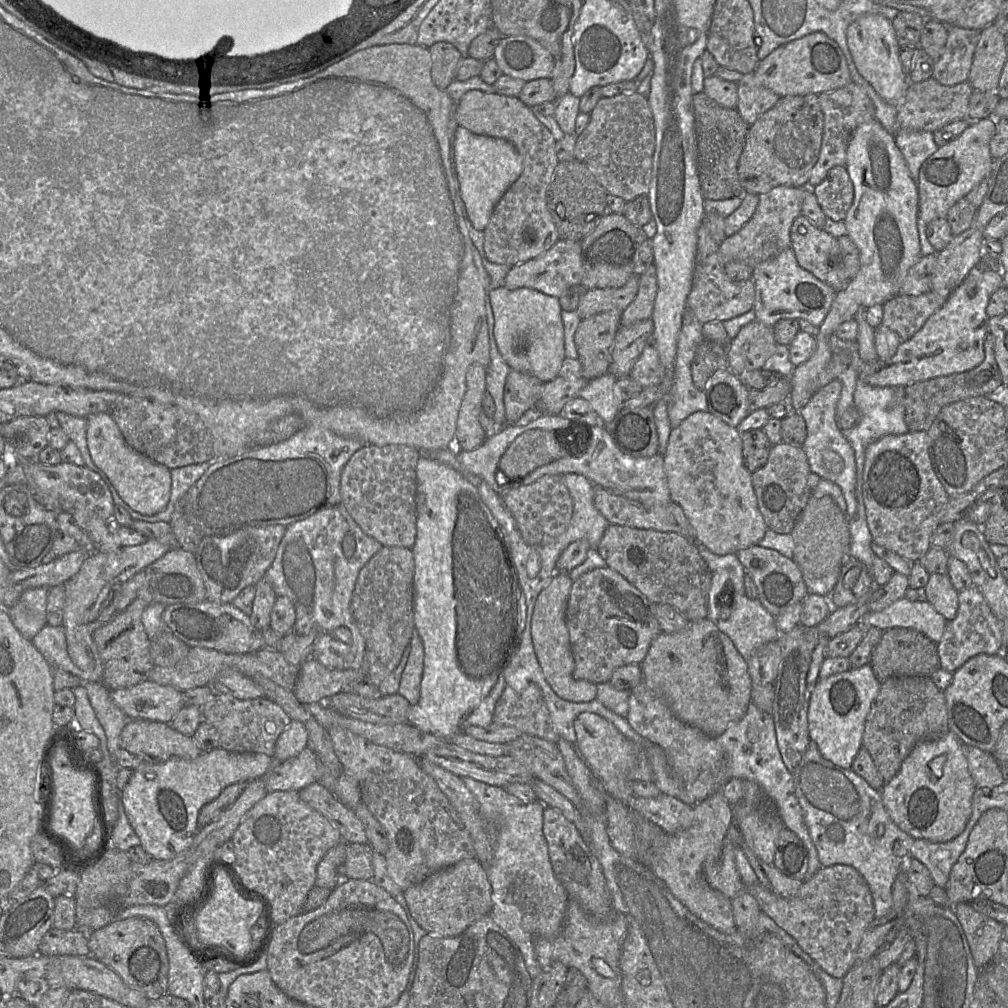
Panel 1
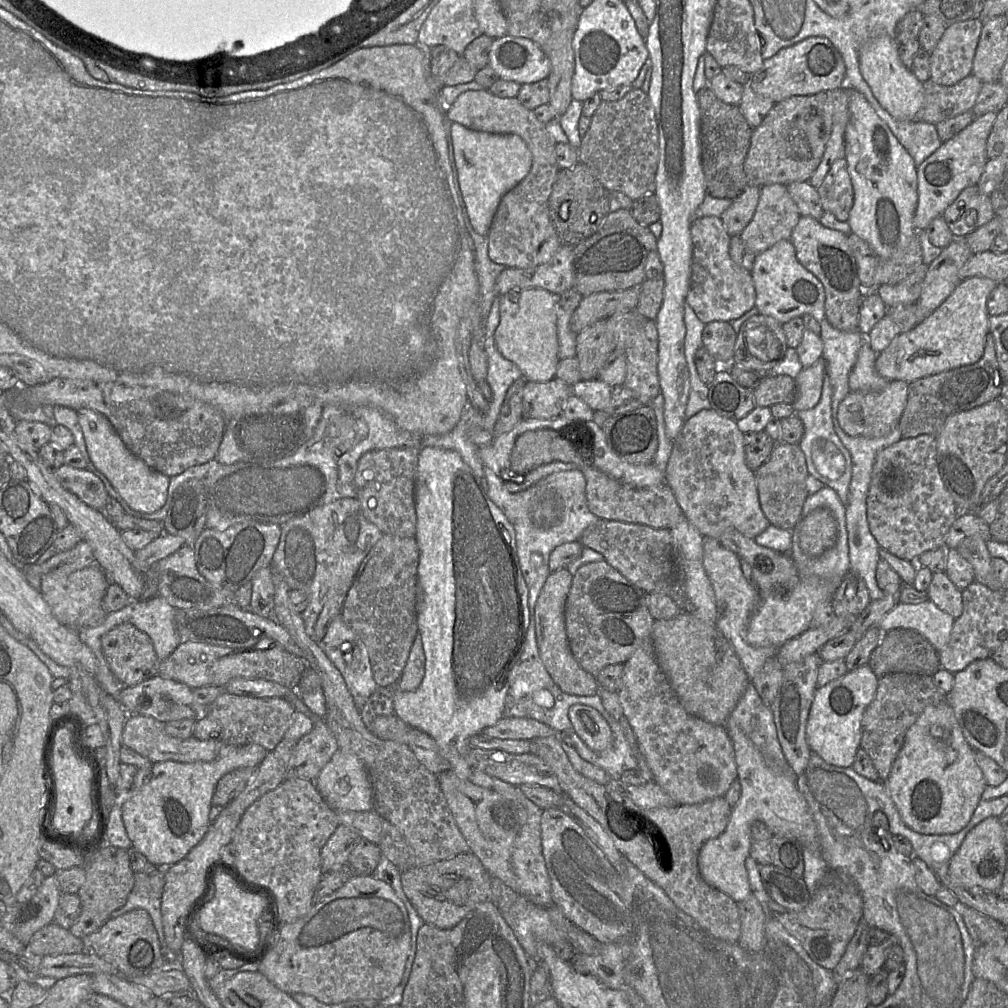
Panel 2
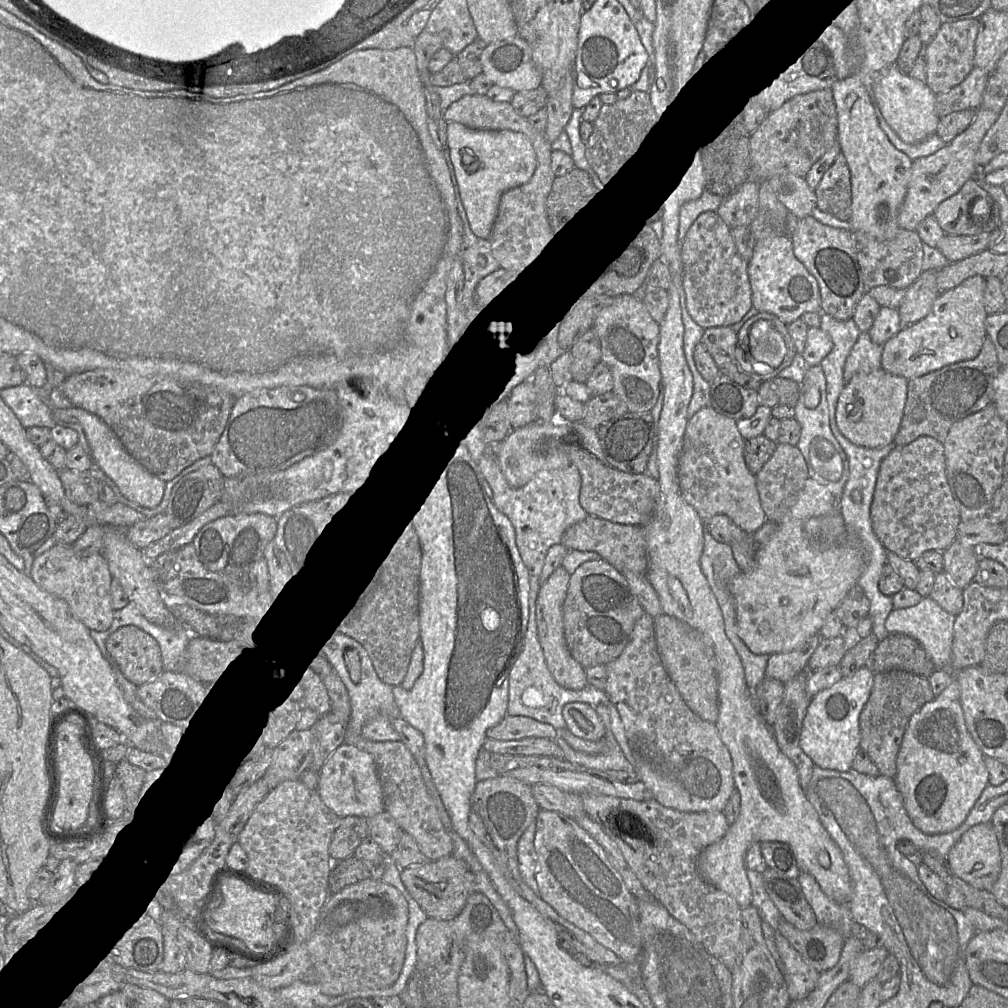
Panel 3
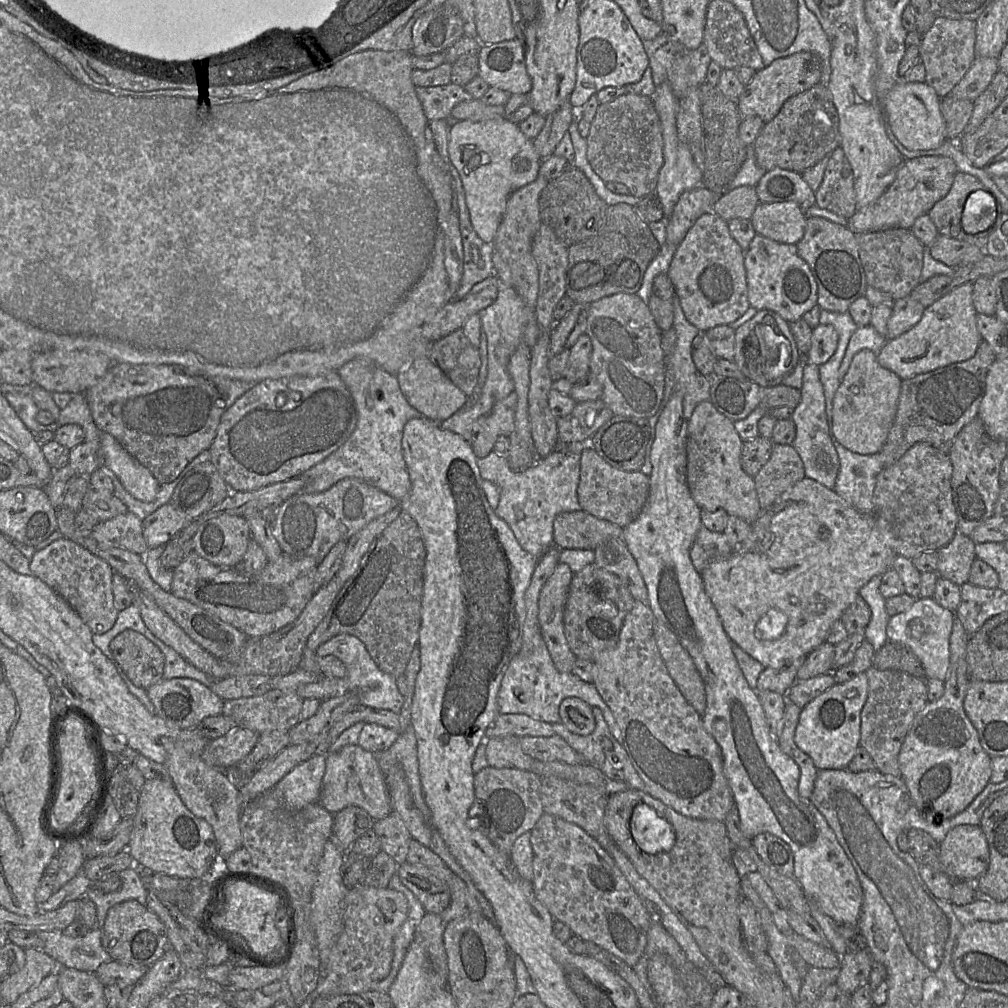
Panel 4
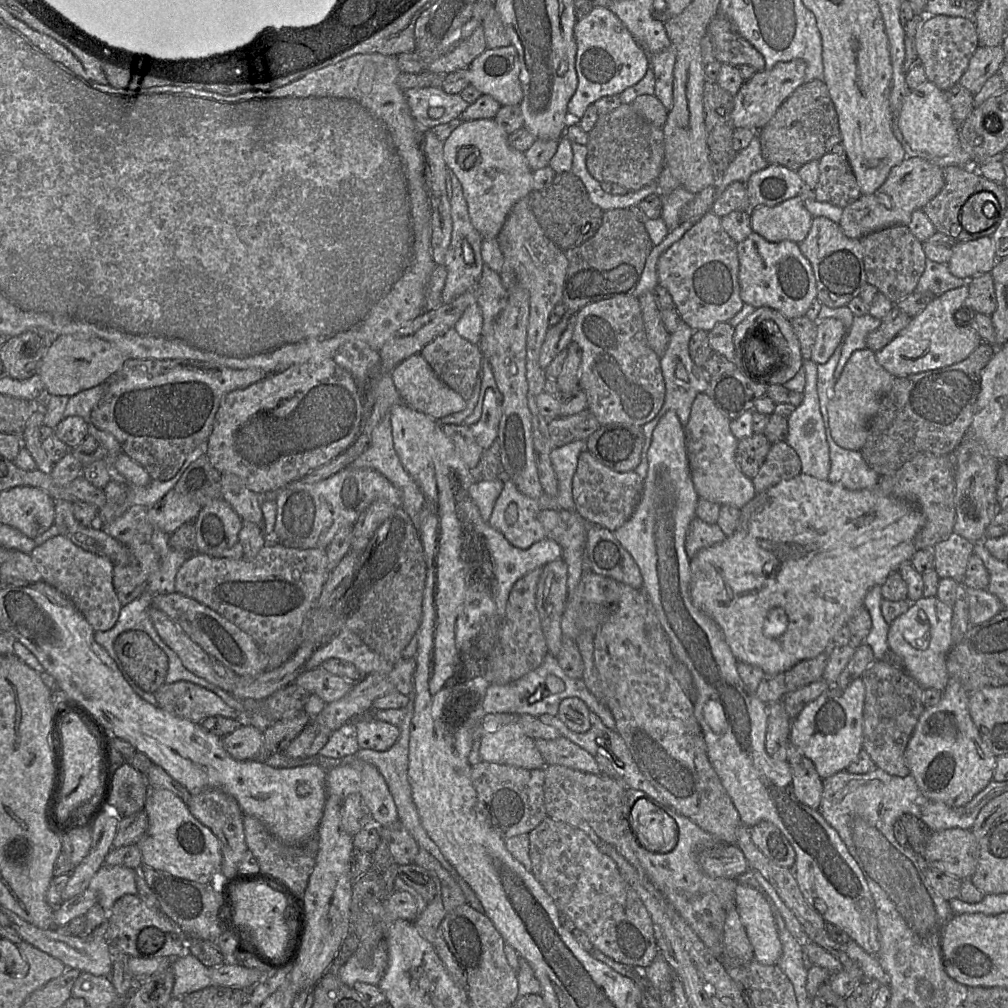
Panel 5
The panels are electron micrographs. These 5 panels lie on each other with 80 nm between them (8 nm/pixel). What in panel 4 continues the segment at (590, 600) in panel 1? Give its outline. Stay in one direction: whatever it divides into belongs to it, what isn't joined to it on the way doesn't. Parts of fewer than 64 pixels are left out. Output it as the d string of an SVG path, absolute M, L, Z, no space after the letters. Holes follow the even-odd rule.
M594 563L588 564L579 573L573 575L564 607L564 634L572 653L580 659L594 661L603 651L615 647L625 617L633 608L635 599L616 575L599 568Z

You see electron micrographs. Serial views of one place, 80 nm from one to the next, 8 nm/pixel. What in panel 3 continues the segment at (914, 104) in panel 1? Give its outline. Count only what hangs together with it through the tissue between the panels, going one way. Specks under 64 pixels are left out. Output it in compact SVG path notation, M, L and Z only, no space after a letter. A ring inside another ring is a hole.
M975 67L966 78L950 90L936 94L935 110L942 118L950 113L981 107L981 101L990 73Z

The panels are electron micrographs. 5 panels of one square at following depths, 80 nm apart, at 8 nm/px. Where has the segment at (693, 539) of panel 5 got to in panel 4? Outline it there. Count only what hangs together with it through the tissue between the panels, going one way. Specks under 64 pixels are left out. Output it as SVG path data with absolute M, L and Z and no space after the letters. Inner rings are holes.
M702 524L690 549L690 558L698 573L711 562L726 559L731 554L732 550L723 532L712 532Z

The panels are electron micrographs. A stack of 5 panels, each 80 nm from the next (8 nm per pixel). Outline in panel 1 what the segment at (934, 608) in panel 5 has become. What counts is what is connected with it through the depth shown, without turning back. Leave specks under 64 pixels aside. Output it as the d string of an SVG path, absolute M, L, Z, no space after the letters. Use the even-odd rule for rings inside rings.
M902 597L881 611L868 612L861 624L875 626L883 632L893 627L912 628L938 644L947 622L928 601L910 601Z

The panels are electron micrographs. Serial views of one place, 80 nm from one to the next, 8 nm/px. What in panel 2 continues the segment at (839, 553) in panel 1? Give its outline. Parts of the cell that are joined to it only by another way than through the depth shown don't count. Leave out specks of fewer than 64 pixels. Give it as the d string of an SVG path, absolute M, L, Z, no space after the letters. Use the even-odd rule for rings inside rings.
M816 508L801 517L791 531L795 545L809 556L822 555L837 539L835 518L825 508Z

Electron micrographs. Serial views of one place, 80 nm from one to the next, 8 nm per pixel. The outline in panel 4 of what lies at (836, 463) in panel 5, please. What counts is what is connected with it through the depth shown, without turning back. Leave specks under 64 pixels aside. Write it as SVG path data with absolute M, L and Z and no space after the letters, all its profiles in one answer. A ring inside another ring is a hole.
M832 417L828 424L828 435L837 451L840 463L834 491L855 509L866 514L874 514L873 493L877 475L885 467L884 456L880 452L867 455L858 454L843 447L833 434Z

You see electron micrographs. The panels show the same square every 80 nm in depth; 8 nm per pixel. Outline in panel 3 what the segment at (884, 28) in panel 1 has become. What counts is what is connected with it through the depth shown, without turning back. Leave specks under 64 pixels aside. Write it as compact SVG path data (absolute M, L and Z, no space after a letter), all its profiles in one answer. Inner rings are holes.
M893 65L874 81L873 96L888 125L905 143L917 144L936 133L940 122L935 110L936 94L925 82L902 73Z

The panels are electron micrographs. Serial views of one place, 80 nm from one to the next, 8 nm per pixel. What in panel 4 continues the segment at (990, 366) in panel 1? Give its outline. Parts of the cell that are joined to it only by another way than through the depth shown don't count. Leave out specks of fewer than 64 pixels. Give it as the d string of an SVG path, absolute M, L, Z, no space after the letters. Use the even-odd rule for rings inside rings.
M982 340L970 359L902 380L895 419L880 450L885 467L898 461L918 442L926 442L948 454L960 430L978 417L986 375L995 359L992 347Z

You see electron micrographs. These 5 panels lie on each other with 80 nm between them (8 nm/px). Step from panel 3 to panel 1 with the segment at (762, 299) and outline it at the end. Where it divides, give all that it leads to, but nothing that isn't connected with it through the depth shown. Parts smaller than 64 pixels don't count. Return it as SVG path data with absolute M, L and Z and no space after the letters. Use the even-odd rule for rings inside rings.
M791 247L753 268L755 320L769 327L781 319L805 319L819 327L828 314L836 292L812 273L803 269Z

